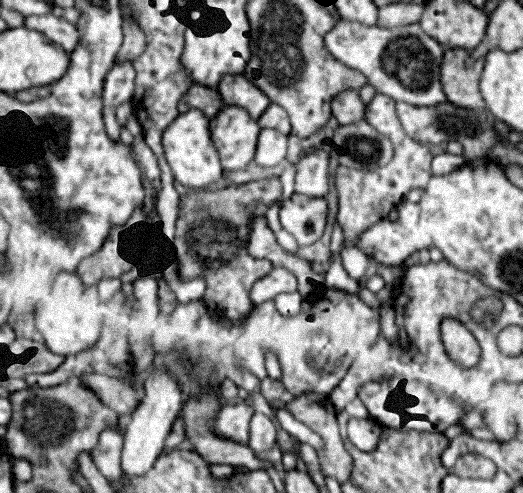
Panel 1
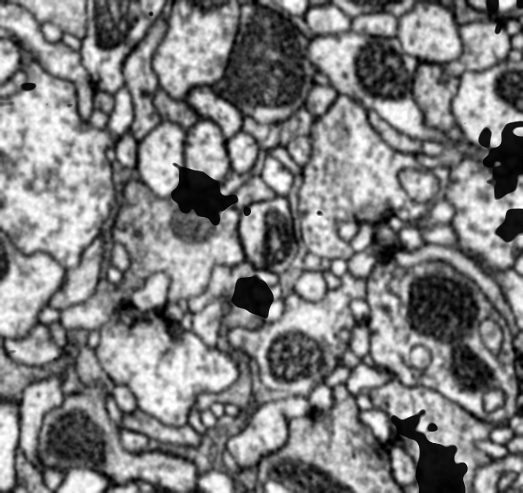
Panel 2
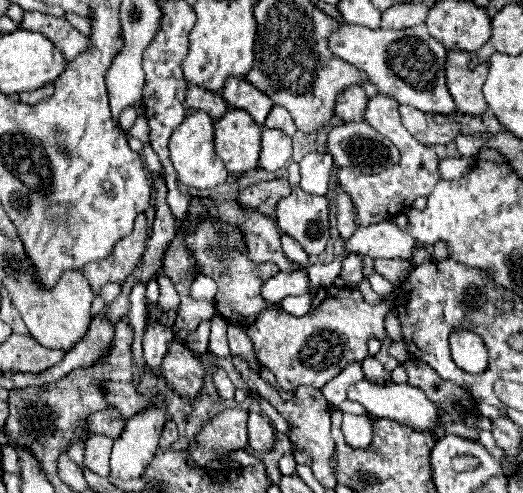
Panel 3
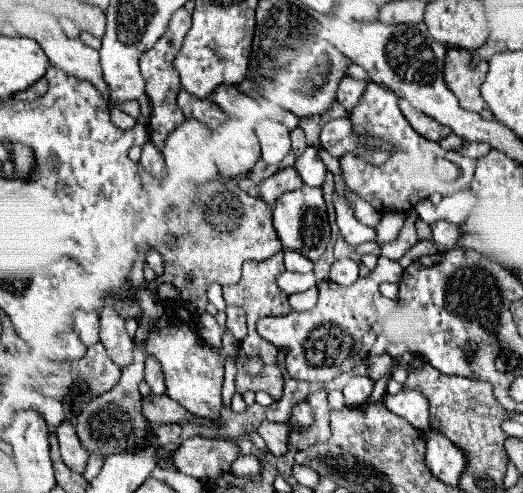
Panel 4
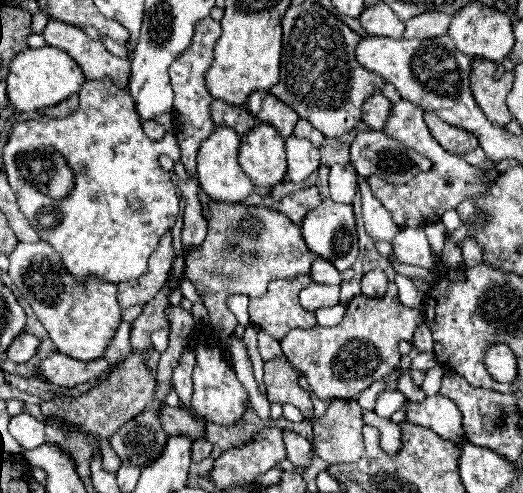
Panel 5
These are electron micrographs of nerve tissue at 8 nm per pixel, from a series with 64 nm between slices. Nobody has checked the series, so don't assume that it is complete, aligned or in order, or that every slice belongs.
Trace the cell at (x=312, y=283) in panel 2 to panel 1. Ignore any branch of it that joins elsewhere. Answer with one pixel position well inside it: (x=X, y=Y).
(x=353, y=261)

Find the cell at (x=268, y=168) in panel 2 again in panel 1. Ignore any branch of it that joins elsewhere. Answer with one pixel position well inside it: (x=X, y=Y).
(x=312, y=175)

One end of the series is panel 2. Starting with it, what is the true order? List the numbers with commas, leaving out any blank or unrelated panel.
2, 4, 5, 3, 1

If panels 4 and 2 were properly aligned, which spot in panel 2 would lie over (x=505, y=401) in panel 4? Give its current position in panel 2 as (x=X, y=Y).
(x=471, y=416)

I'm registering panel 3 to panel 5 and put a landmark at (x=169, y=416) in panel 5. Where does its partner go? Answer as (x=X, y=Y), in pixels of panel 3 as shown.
(x=136, y=402)

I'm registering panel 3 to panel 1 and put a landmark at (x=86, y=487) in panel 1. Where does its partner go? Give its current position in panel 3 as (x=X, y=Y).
(x=80, y=485)

